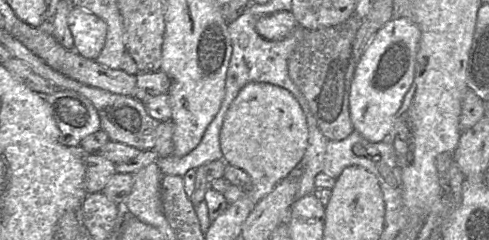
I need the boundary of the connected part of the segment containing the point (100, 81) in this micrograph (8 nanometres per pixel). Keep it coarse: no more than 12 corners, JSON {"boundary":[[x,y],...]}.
{"boundary":[[46,29],[16,39],[85,85],[134,96],[136,75],[63,48]]}

